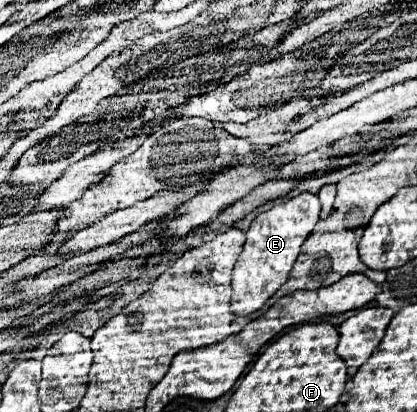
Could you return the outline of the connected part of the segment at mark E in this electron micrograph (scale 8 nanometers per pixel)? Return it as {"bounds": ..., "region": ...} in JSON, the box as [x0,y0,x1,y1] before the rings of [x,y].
{"bounds":[231,192,321,316],"region":[[[303,192],[283,204],[273,206],[271,210],[259,214],[249,232],[243,252],[233,270],[233,298],[231,312],[237,316],[249,316],[259,310],[285,282],[287,276],[301,252],[301,244],[307,240],[307,234],[313,234],[315,224],[319,222],[321,202],[315,194]]]}

